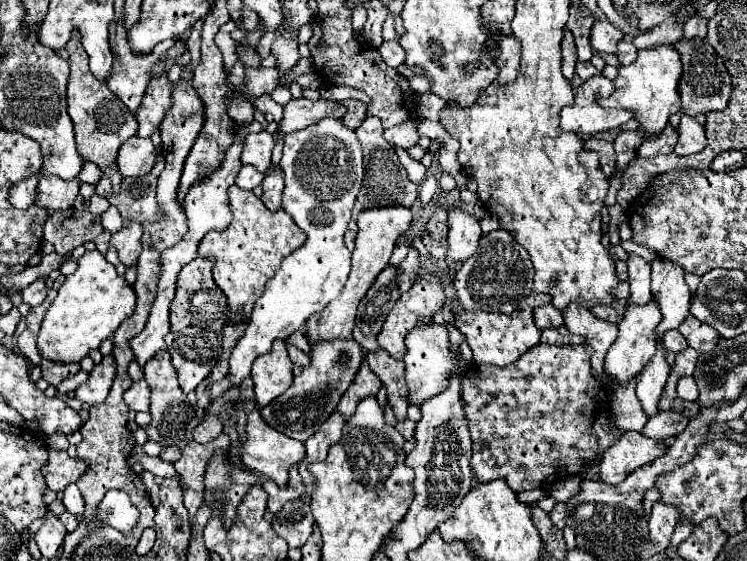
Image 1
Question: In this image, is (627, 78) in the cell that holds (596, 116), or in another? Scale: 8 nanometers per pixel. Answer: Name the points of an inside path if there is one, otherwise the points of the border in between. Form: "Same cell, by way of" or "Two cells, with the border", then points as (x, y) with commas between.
Two cells, with the border (613, 81), (615, 83), (615, 92), (608, 98), (597, 97), (597, 102), (604, 109), (618, 108), (631, 111), (634, 114), (634, 118)

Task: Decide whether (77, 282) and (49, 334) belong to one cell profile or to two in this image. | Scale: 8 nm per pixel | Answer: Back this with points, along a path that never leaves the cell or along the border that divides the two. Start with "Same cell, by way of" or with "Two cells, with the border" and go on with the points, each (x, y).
Same cell, by way of (63, 307)

